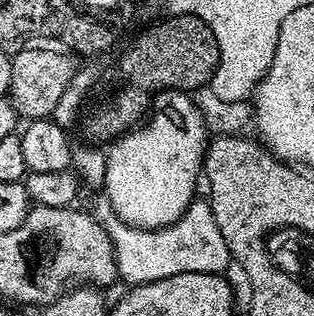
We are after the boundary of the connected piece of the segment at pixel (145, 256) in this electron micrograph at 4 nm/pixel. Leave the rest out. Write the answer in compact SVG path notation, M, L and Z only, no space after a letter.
M101 199L92 208L92 216L102 227L103 233L110 238L110 247L114 251L114 266L118 269L118 276L127 286L147 285L160 279L168 279L172 275L185 273L214 273L225 274L226 268L232 265L230 248L224 243L224 235L220 235L220 227L216 227L216 219L210 210L209 200L195 199L186 208L186 213L176 223L165 225L162 229L137 229L124 224L114 213L109 200Z

